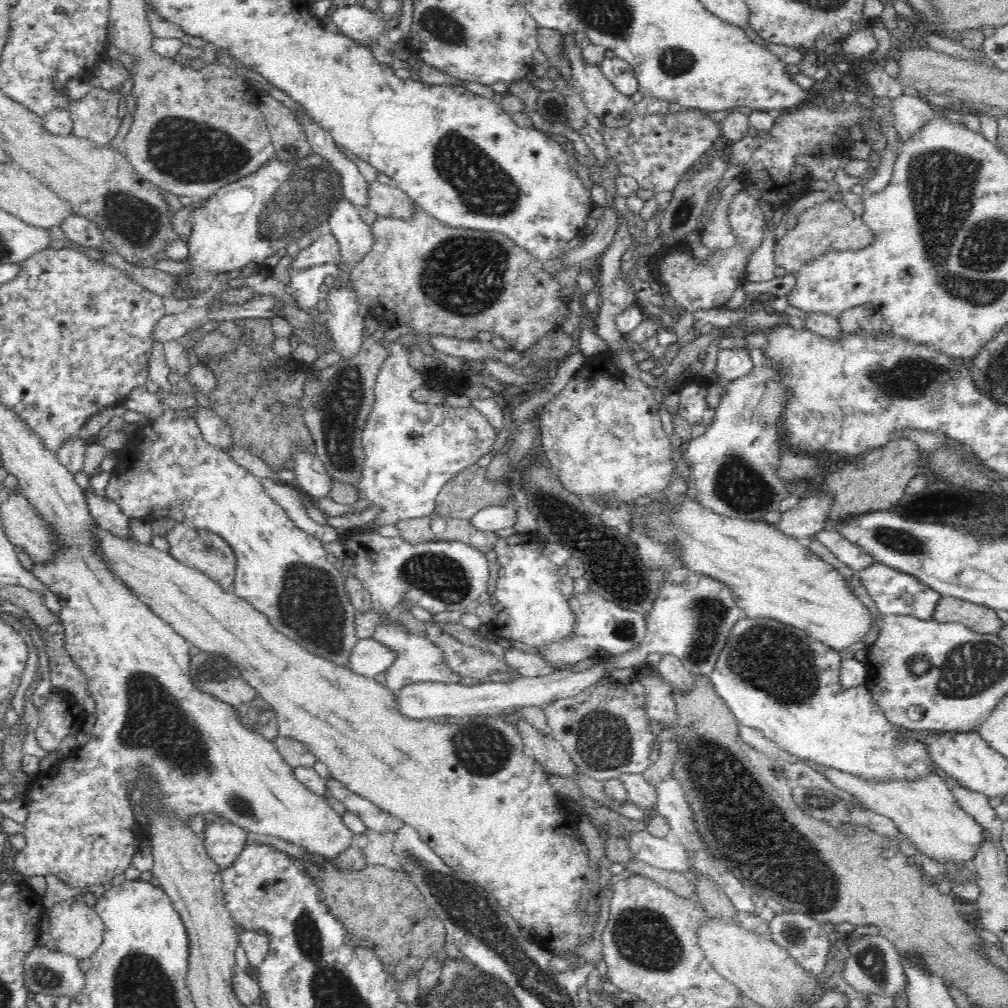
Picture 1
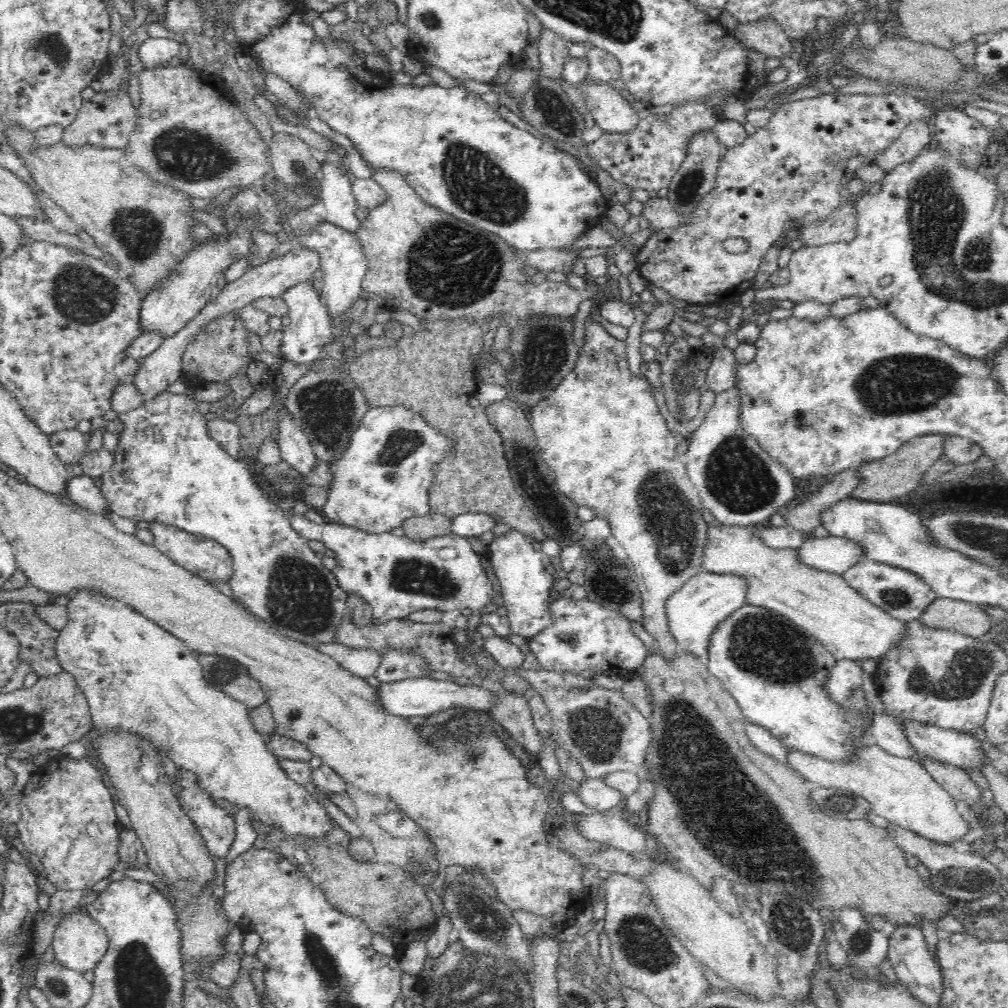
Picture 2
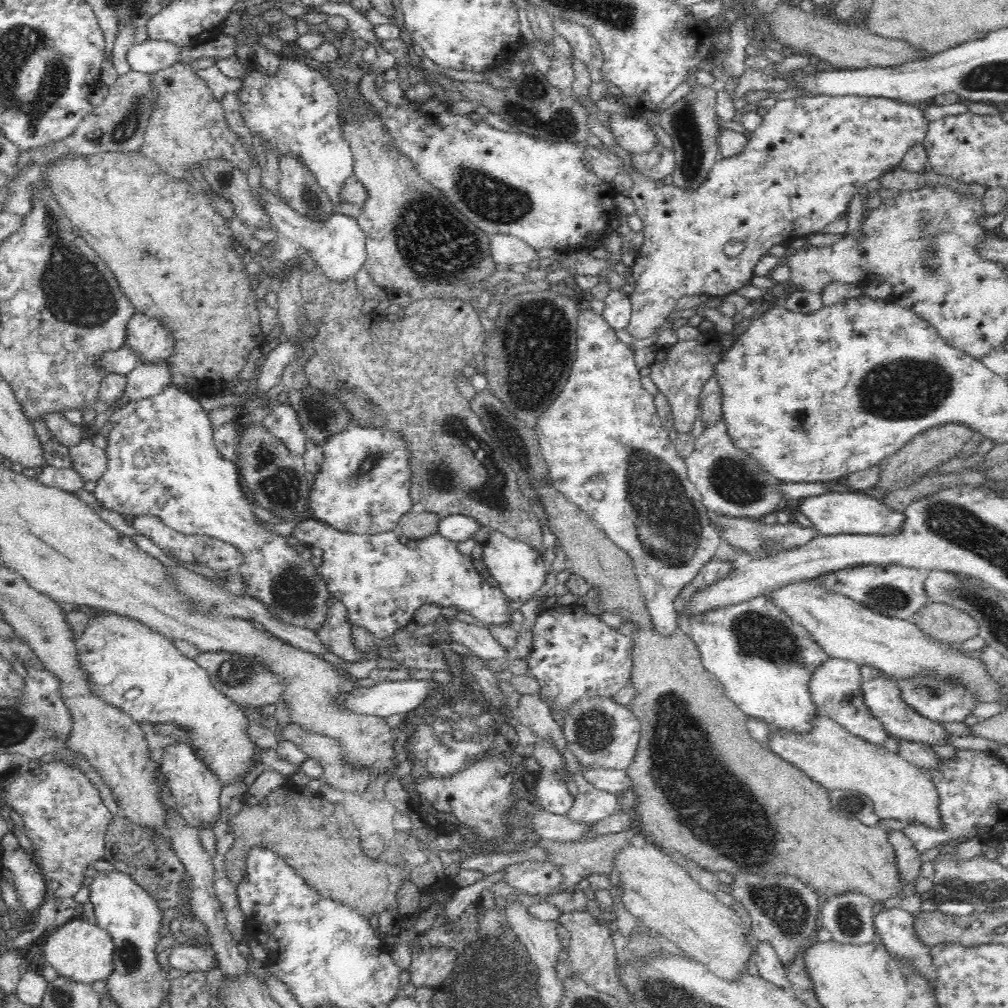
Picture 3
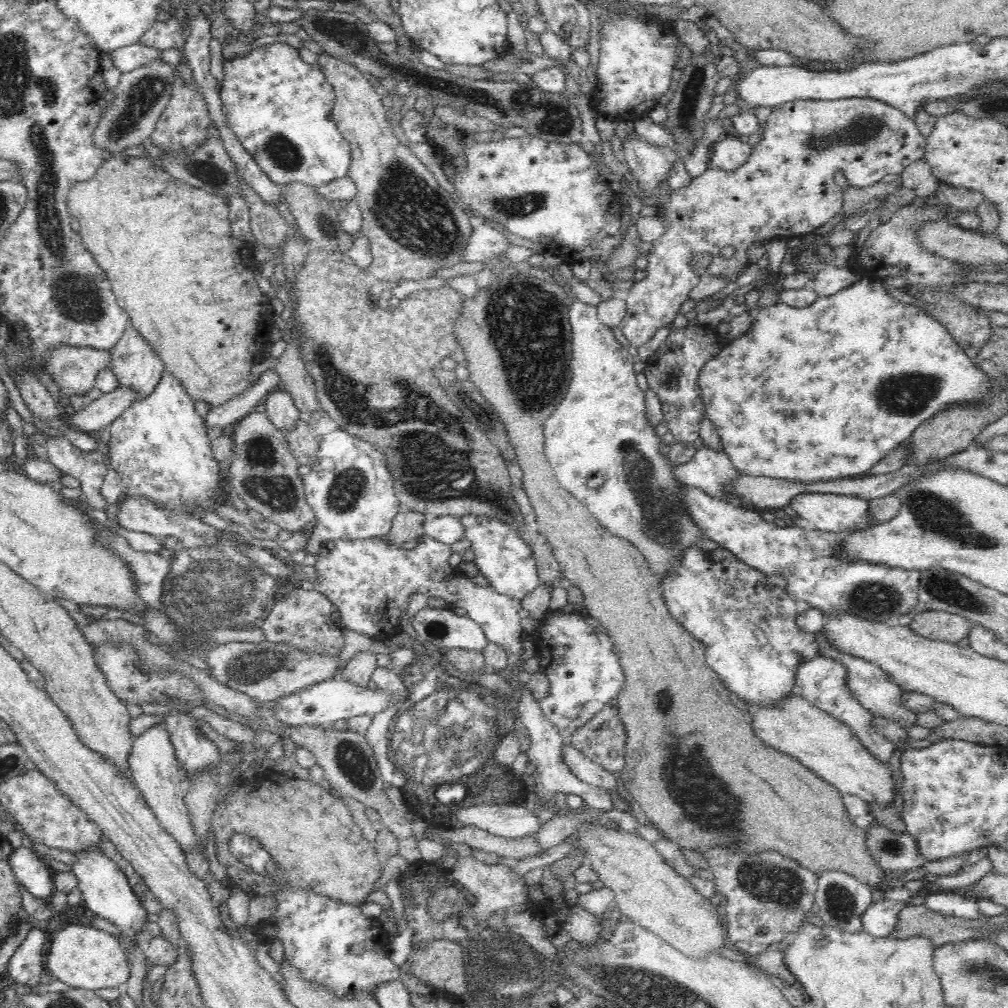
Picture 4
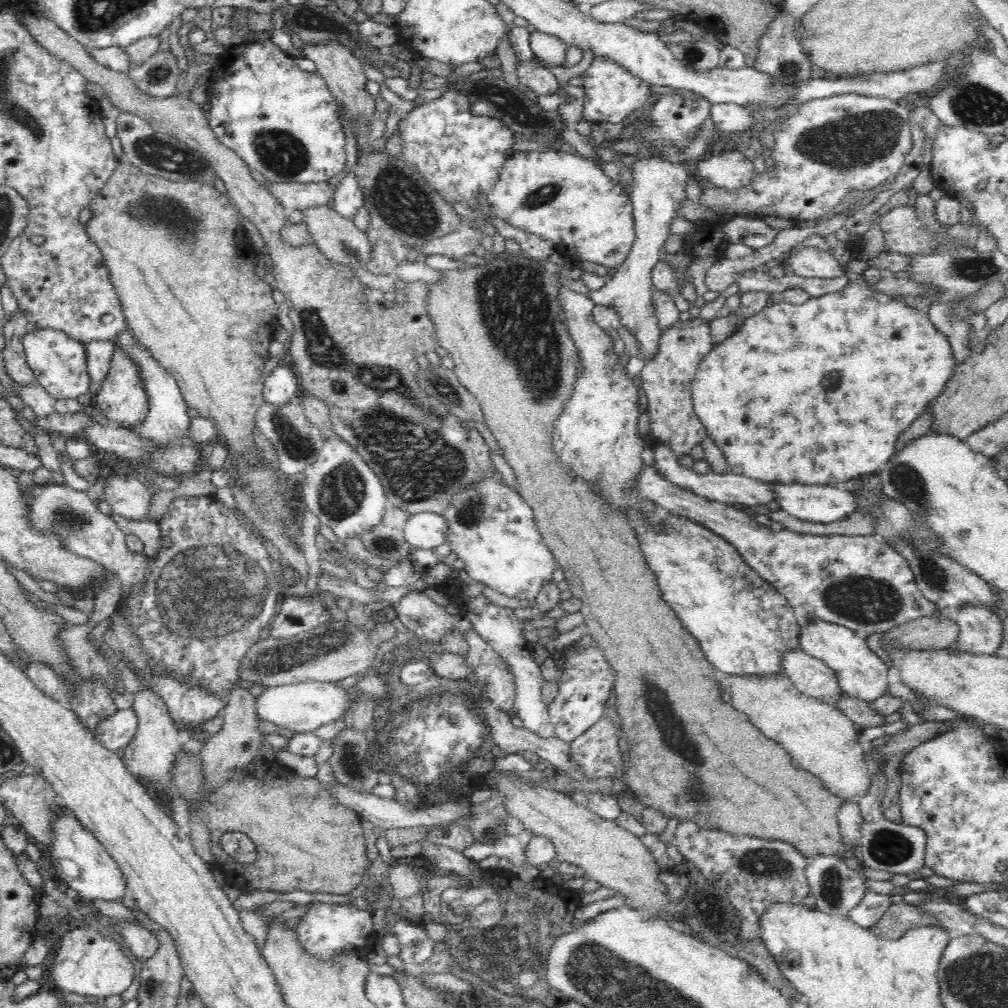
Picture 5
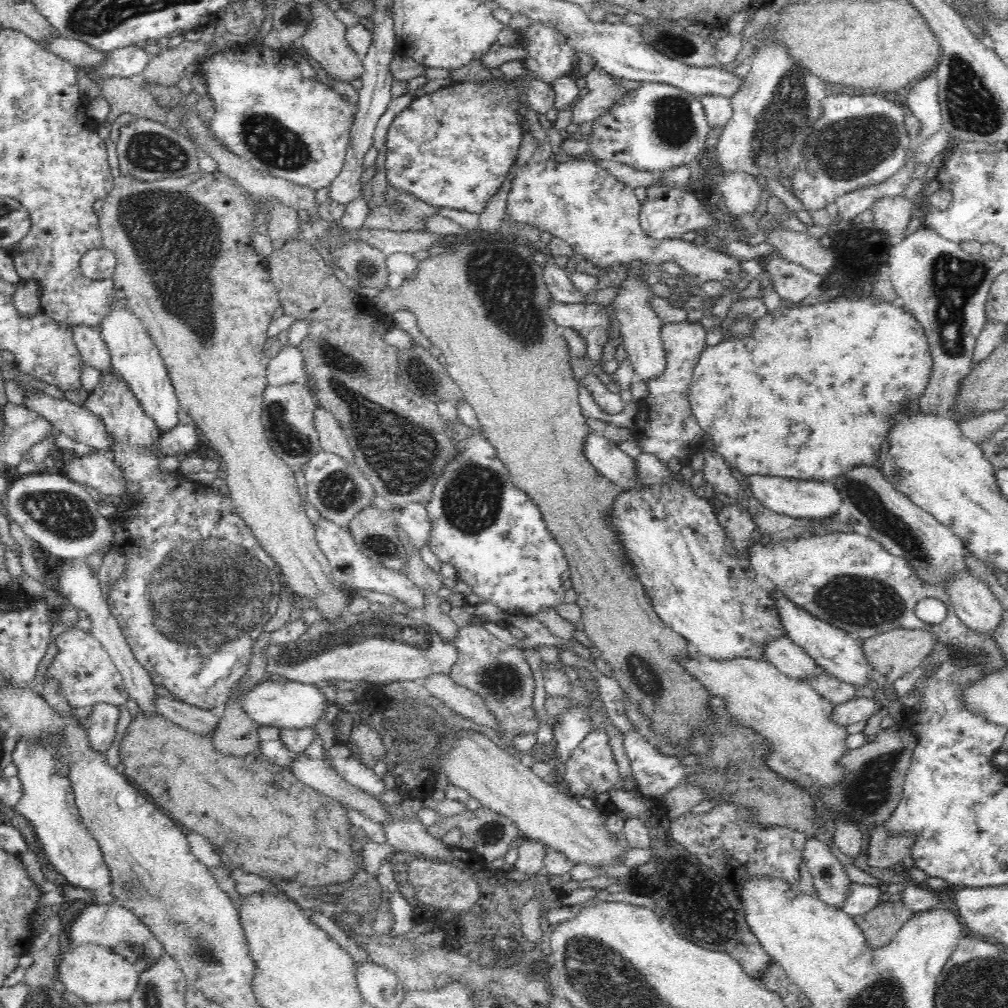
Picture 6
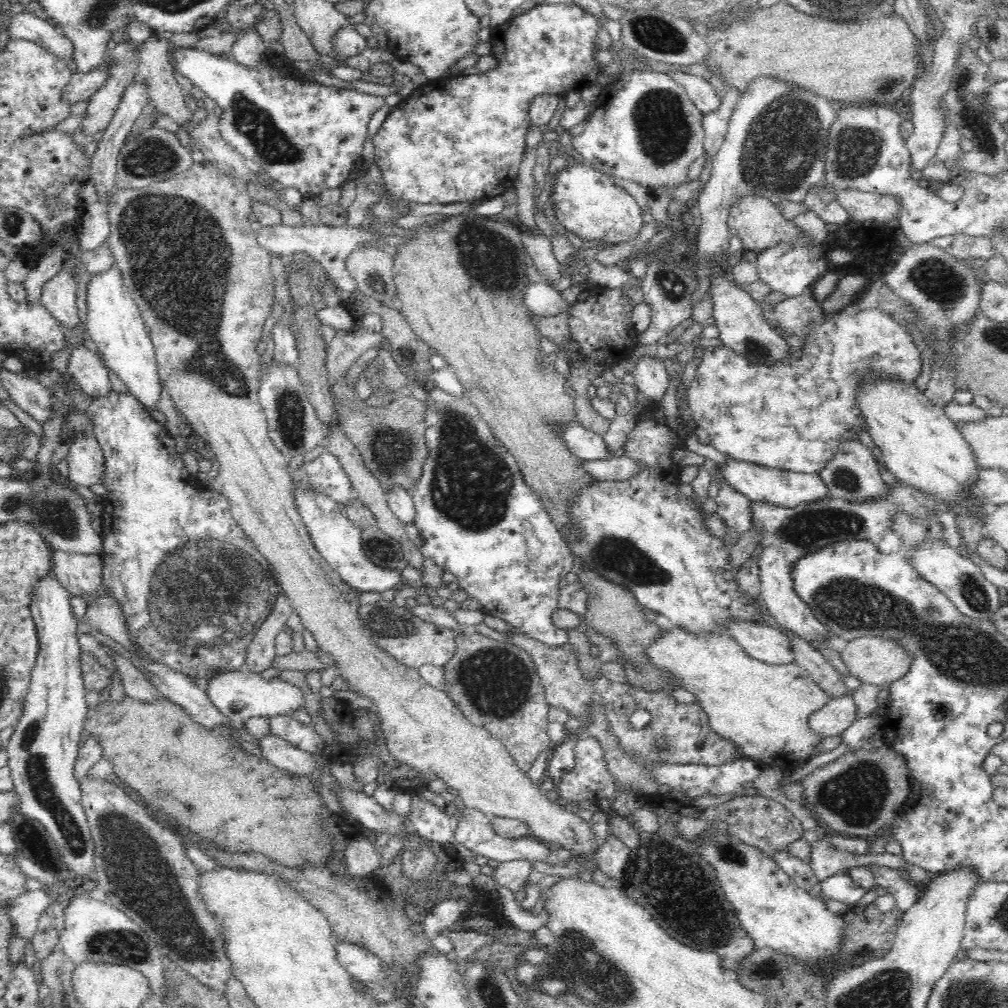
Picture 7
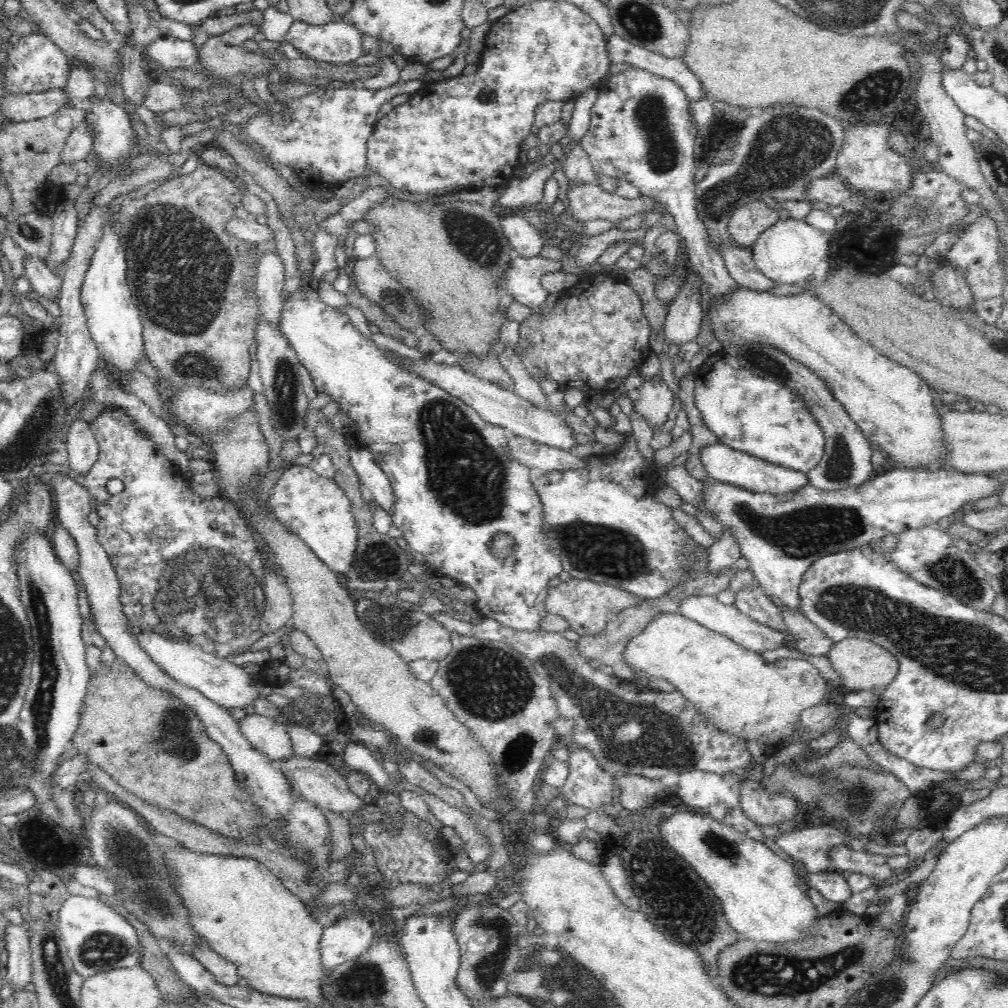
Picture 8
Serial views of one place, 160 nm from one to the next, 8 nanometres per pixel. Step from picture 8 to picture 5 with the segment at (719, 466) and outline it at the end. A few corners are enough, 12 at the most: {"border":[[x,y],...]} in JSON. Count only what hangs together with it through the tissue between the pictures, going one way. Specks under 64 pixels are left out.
{"border":[[775,483],[780,508],[838,522],[858,508],[841,485]]}

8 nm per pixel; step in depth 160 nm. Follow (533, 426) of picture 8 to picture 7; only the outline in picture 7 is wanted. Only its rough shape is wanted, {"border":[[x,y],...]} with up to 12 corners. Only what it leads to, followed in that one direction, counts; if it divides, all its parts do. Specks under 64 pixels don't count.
{"border":[[579,423],[565,427],[568,447],[583,461],[614,456],[604,438]]}

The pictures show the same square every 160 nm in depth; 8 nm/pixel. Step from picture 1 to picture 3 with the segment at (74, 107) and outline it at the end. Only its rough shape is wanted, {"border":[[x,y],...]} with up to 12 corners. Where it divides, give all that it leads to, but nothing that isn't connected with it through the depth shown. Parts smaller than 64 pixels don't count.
{"border":[[120,75],[66,138],[22,151],[18,167],[66,154],[139,151],[156,89]]}

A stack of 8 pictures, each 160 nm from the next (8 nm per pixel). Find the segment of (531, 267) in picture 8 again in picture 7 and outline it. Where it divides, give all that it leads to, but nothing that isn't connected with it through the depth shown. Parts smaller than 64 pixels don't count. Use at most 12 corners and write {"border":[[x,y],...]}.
{"border":[[537,280],[525,302],[538,318],[566,315],[573,306]]}

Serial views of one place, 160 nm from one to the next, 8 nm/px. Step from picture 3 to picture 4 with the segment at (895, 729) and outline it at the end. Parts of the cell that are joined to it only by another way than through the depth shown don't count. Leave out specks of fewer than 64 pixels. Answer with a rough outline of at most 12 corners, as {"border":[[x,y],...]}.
{"border":[[818,634],[822,657],[840,659],[849,691],[873,716],[918,725],[903,688],[867,660]]}

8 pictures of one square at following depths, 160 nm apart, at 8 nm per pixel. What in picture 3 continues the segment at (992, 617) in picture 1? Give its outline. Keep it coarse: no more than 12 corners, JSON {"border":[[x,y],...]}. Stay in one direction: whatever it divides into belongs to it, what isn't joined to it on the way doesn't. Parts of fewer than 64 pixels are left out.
{"border":[[944,601],[909,620],[940,642],[980,634],[978,621]]}

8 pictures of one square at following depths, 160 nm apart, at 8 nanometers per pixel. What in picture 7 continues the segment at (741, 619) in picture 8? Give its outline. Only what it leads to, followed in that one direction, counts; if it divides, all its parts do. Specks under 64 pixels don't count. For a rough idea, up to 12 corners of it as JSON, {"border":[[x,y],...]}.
{"border":[[734,620],[728,633],[748,655],[796,663],[792,639],[776,627]]}

